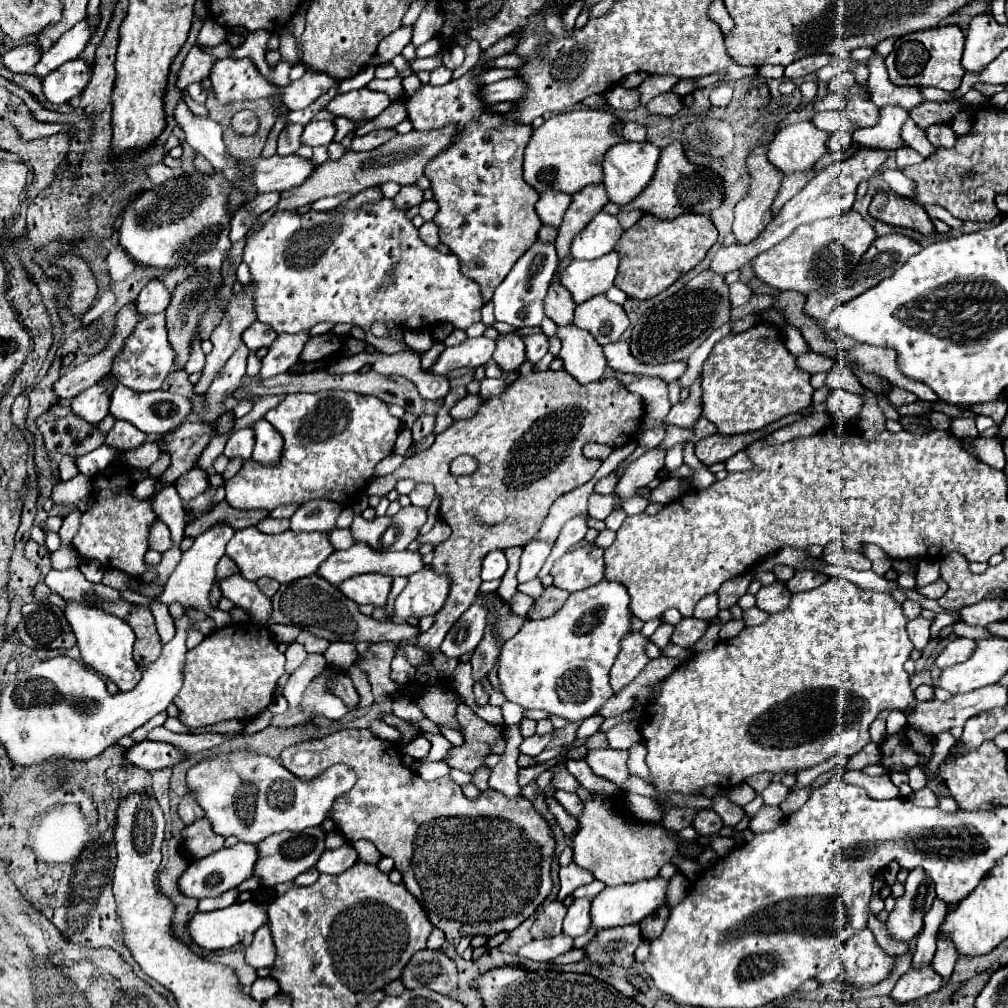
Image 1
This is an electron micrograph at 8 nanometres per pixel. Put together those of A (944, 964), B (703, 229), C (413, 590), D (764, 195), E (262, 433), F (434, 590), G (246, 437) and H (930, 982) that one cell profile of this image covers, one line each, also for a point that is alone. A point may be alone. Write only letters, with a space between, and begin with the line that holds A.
A
B
C F
D
E
G
H

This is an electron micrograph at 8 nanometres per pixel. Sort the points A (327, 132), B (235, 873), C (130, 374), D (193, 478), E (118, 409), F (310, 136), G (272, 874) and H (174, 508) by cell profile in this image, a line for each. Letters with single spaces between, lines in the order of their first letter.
A F
B
C
D
E
G
H

